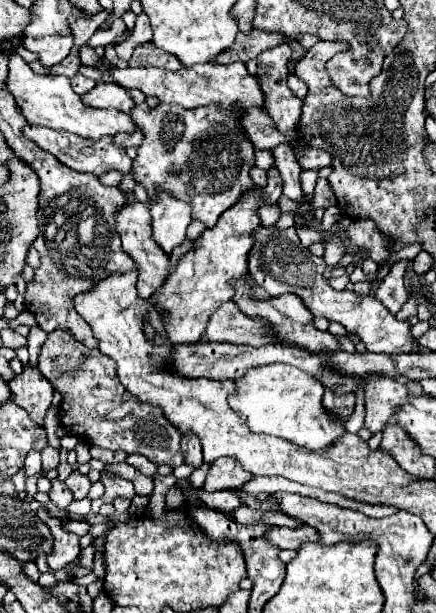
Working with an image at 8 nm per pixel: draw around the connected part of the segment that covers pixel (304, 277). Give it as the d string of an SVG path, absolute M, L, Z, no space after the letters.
M262 228L258 232L258 240L250 250L250 274L270 296L282 294L296 294L306 308L314 316L324 316L326 320L336 320L346 326L348 332L358 334L358 338L366 344L370 352L384 352L384 354L400 354L400 352L414 352L416 342L410 336L410 324L400 322L390 314L390 310L374 300L372 296L356 296L350 290L334 290L324 280L326 262L314 256L308 248L304 248L296 236L294 228L276 230L276 228Z

